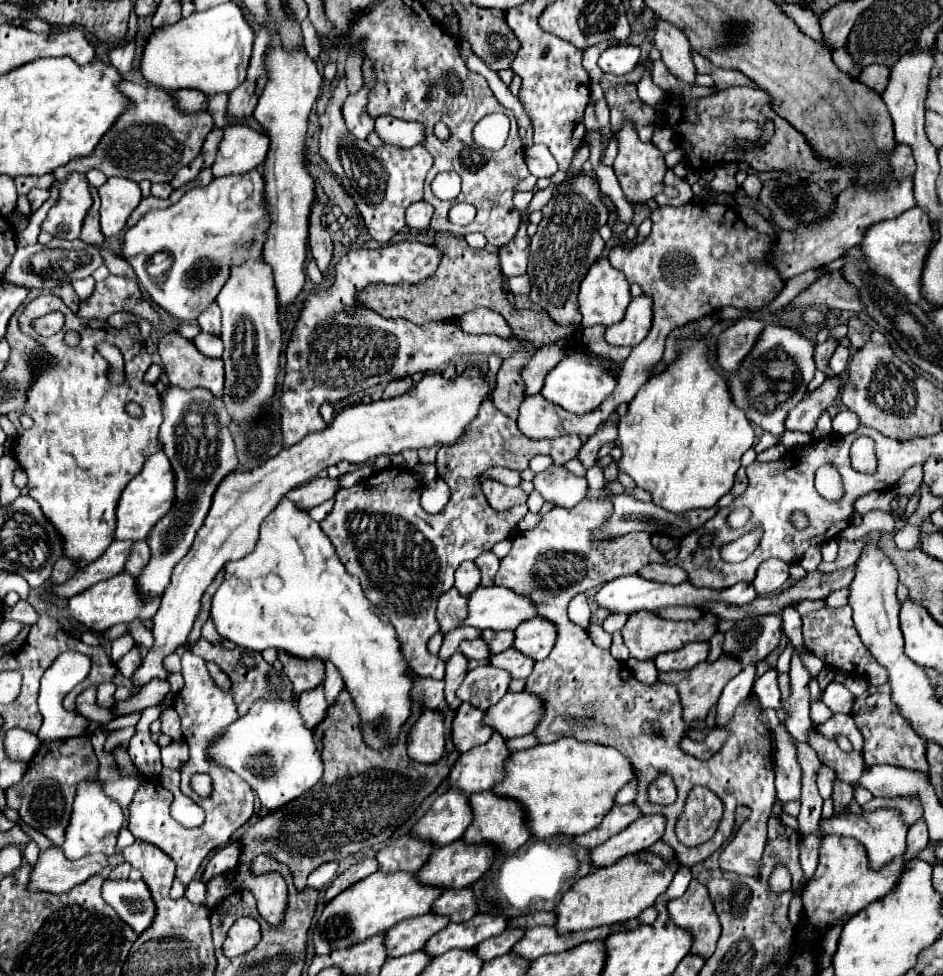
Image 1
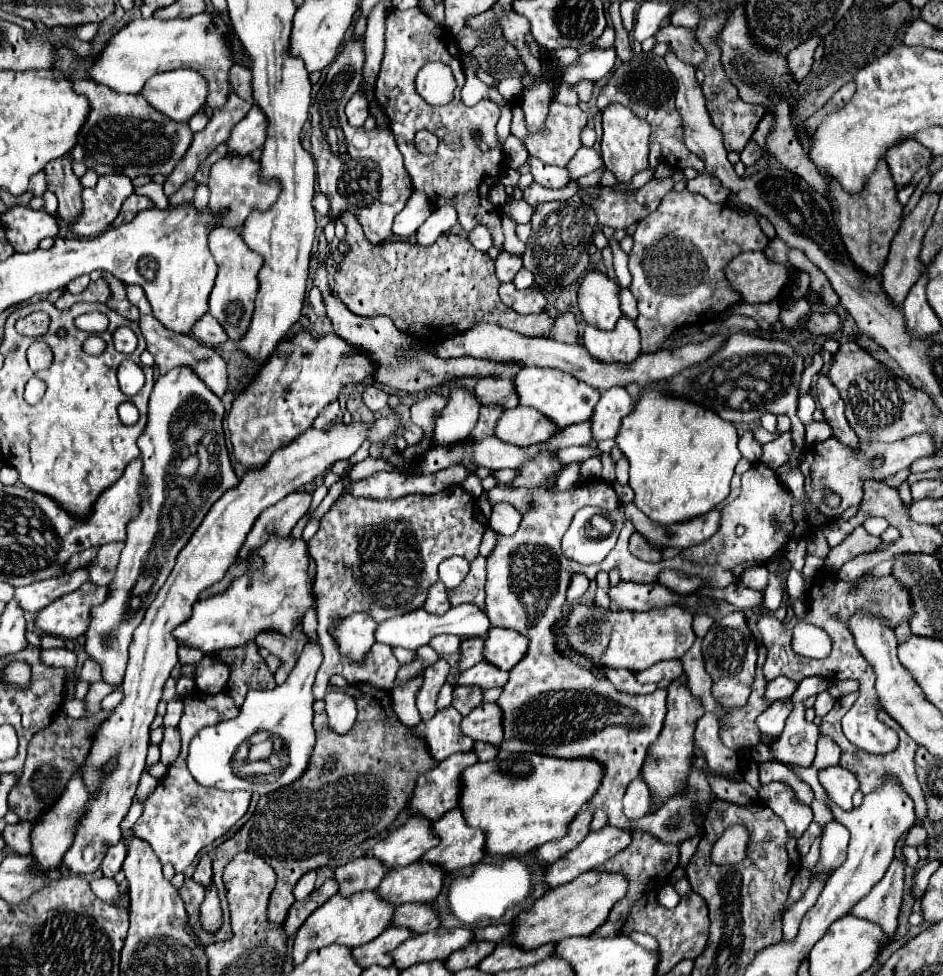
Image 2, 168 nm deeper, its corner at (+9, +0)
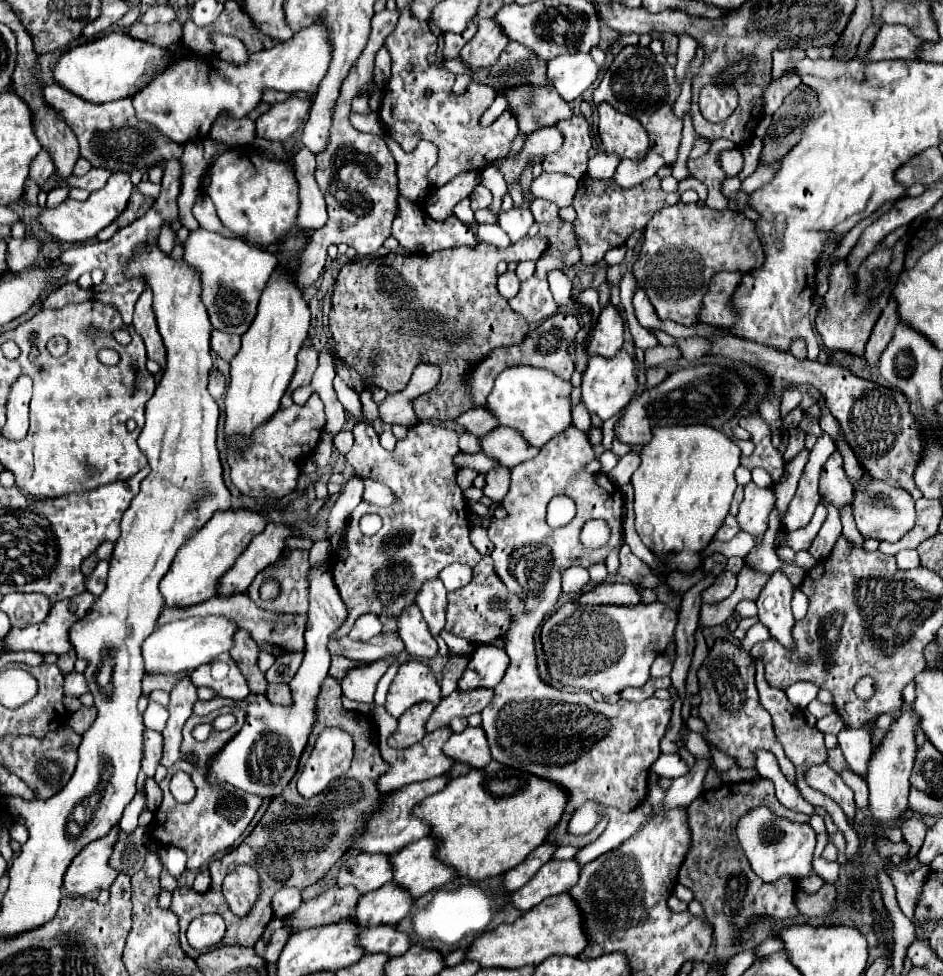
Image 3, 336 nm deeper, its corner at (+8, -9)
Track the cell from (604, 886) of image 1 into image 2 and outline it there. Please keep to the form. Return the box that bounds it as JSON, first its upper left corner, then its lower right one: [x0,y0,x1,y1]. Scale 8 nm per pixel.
[513,871,629,949]

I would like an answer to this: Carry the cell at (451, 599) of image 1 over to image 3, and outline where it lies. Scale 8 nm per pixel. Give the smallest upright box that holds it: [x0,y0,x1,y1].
[416,578,448,656]

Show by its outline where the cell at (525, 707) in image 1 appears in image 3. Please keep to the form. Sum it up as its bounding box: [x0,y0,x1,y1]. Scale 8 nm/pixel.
[442,726,492,770]

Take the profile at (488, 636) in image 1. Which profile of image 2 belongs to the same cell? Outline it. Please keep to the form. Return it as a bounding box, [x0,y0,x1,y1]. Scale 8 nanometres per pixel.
[461,637,485,669]

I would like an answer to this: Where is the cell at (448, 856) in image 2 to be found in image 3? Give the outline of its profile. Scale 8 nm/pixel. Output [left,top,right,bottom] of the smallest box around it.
[390,836,456,900]

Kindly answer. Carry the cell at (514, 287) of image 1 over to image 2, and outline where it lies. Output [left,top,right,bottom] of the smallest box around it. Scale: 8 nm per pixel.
[513,269,533,289]

